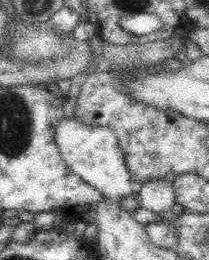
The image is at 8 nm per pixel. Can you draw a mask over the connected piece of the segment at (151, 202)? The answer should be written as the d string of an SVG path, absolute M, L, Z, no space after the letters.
M163 178L146 181L137 186L135 197L139 200L139 207L157 215L171 212L173 204L176 203L173 183L164 181Z

